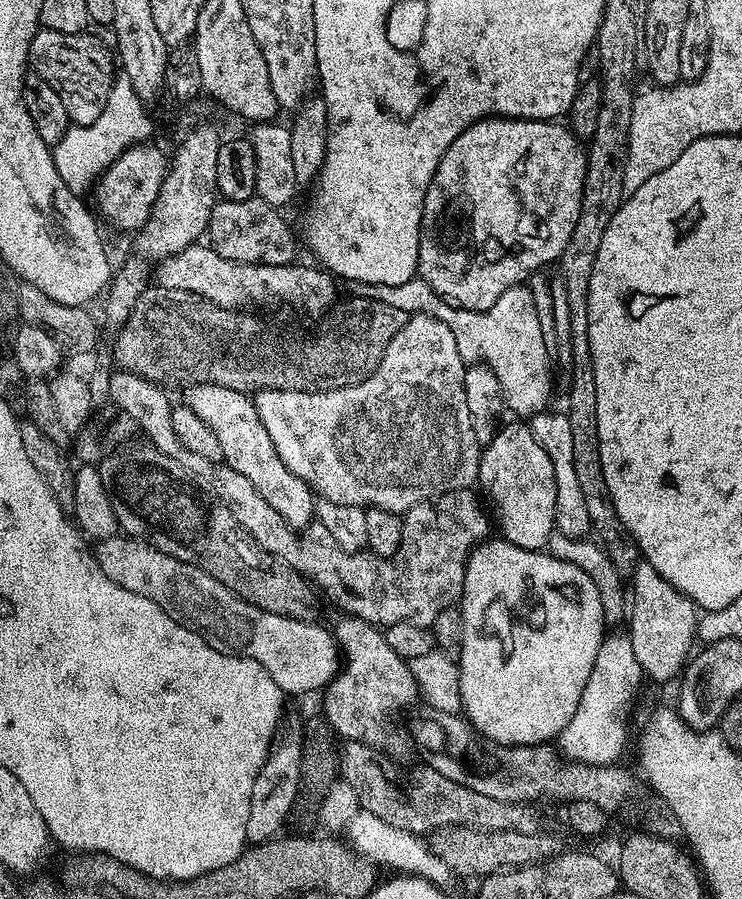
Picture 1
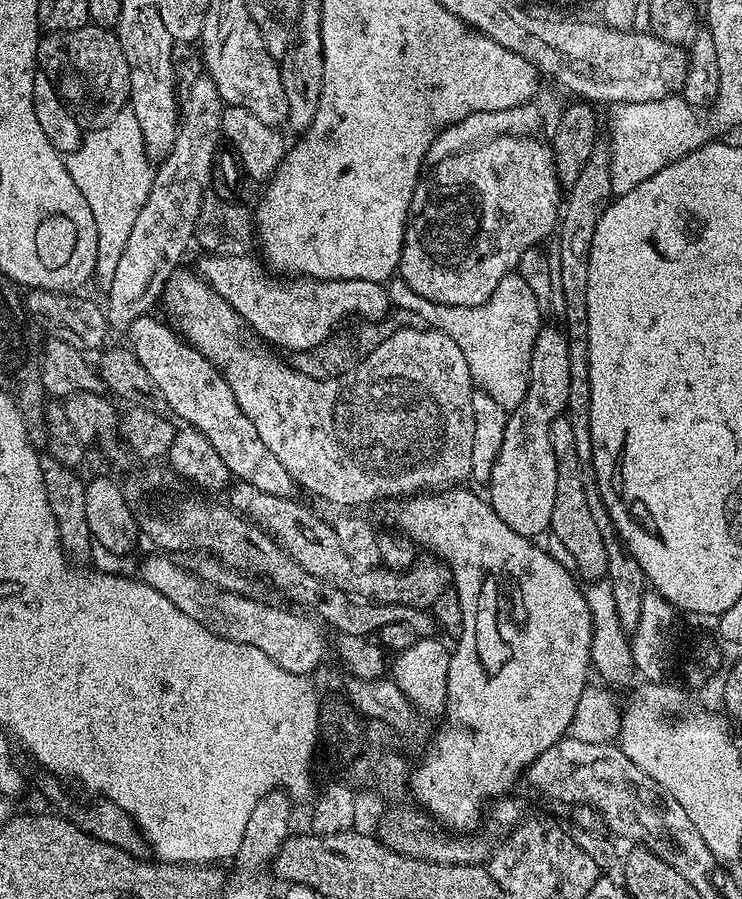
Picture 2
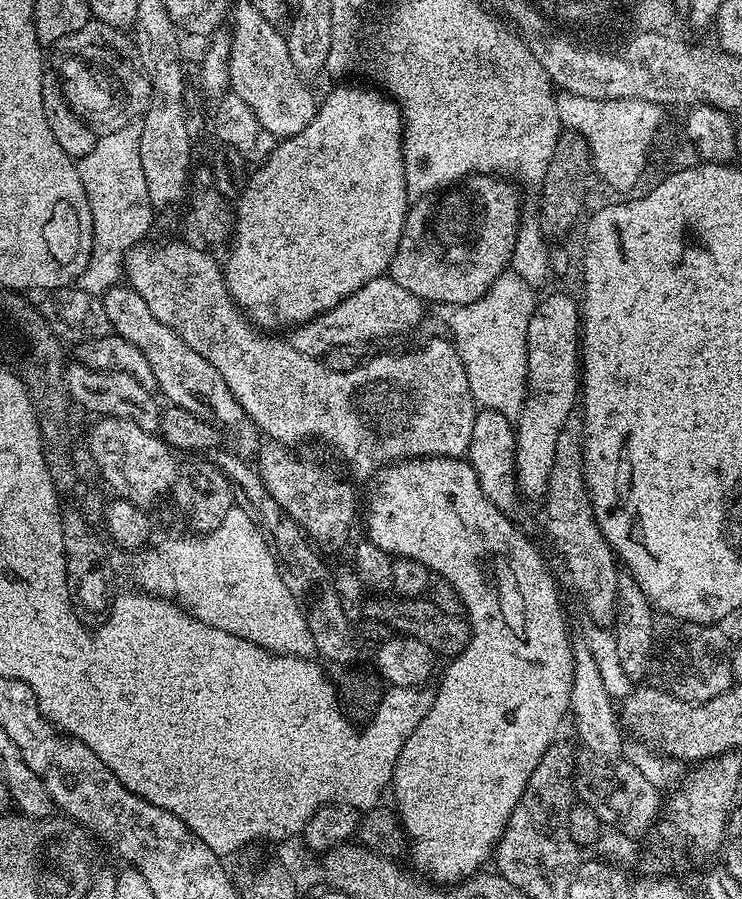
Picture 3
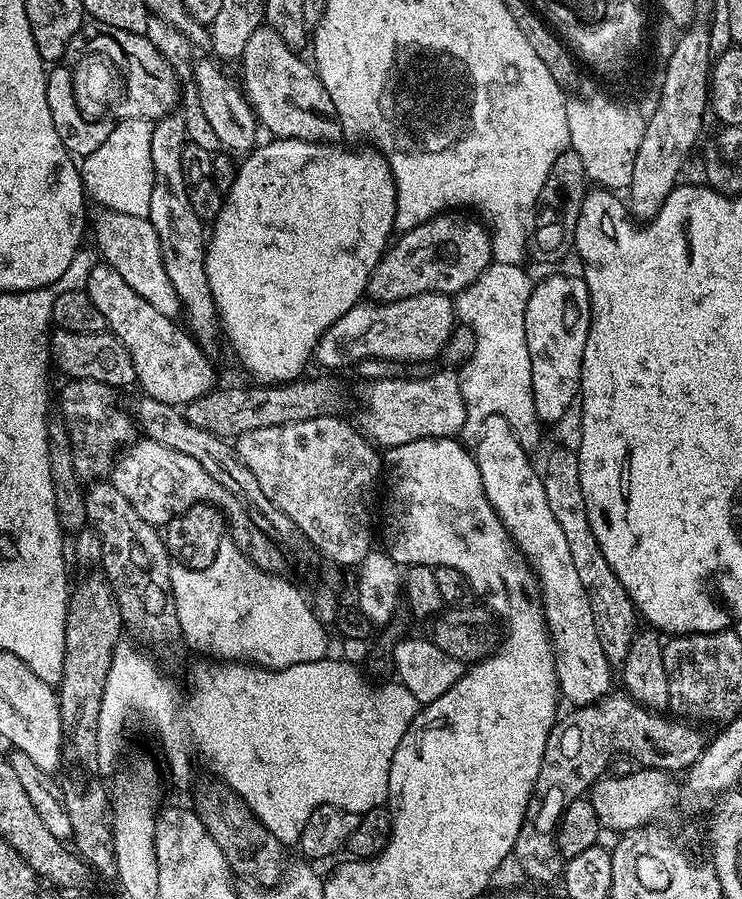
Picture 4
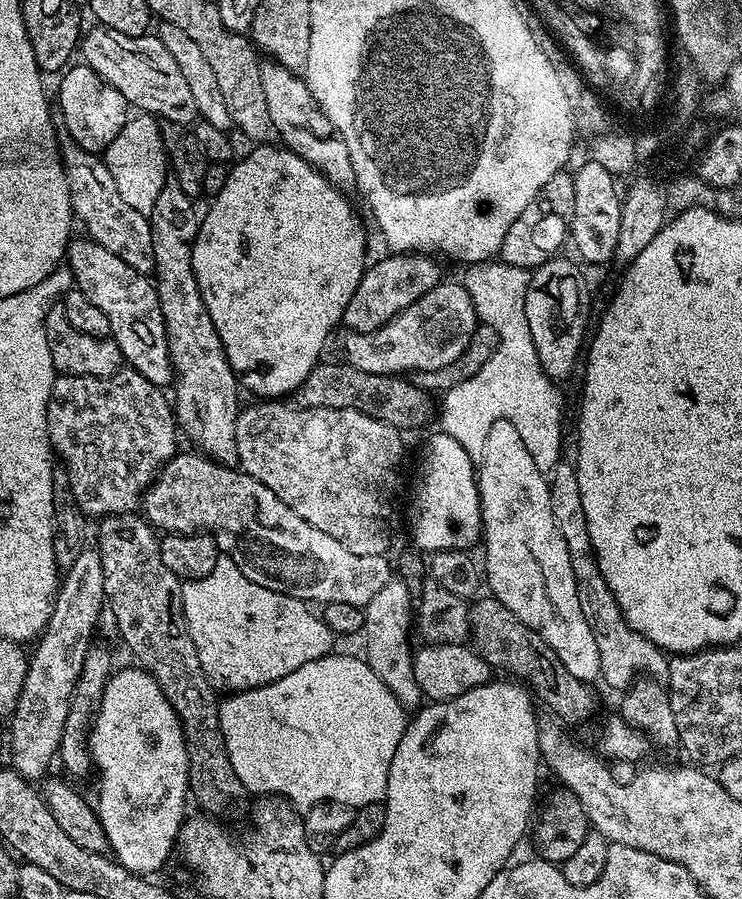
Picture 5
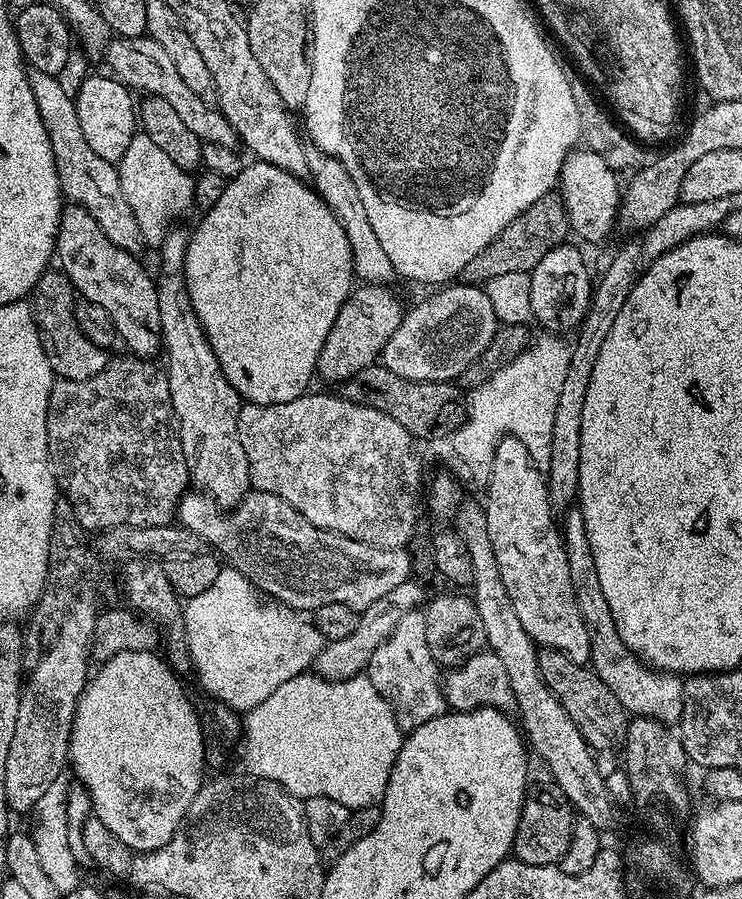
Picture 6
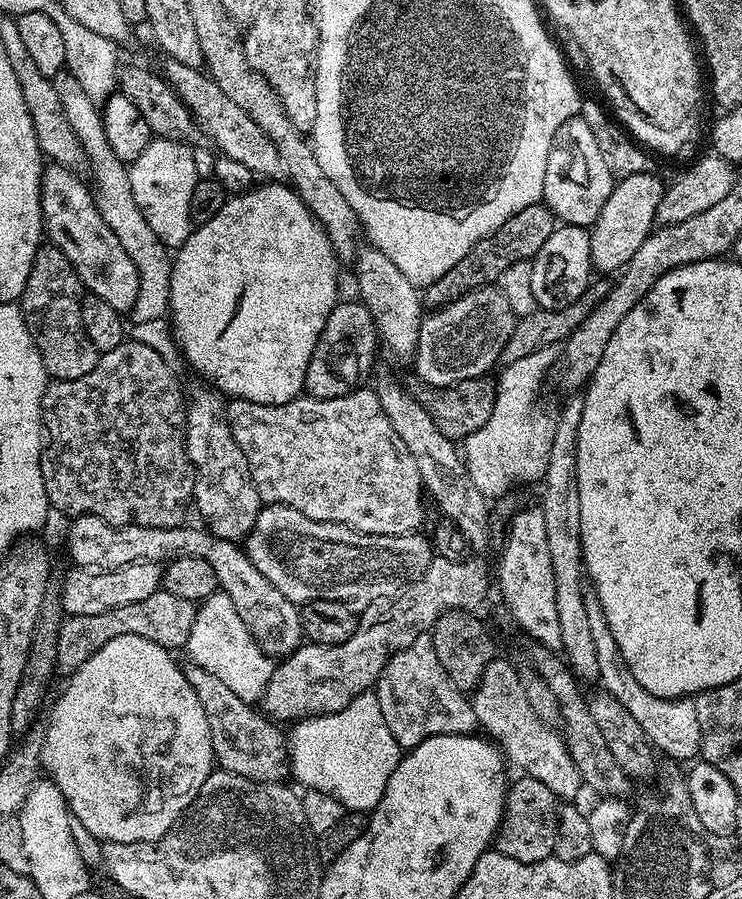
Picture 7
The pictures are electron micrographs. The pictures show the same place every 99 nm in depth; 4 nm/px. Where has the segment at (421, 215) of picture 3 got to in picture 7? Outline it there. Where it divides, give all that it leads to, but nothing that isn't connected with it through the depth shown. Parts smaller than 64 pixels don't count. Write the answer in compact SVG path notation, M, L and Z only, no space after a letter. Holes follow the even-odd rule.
M356 298L346 301L345 304L344 301L337 302L334 310L330 310L330 318L326 318L326 326L318 338L318 346L314 346L314 354L310 354L304 392L319 400L325 400L356 391L358 385L367 381L364 379L368 375L369 379L377 367L376 344L378 348L376 323L370 310L366 310L366 306Z

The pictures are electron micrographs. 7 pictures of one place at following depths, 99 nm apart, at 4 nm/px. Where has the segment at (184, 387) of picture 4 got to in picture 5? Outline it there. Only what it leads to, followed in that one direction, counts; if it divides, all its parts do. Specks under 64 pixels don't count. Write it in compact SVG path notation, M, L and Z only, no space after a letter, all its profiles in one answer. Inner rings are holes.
M91 238L73 239L68 245L66 264L73 272L75 287L110 322L111 339L116 341L116 347L124 355L124 364L150 378L150 382L161 386L173 383L172 354L168 349L168 335L162 318L162 310L158 302L155 283L145 273L128 266L106 246Z

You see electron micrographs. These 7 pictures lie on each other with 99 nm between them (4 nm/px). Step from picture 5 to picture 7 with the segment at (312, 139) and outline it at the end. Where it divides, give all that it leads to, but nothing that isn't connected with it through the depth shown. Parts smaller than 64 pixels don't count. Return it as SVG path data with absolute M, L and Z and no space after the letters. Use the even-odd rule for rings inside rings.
M371 246L357 247L354 257L355 264L356 288L360 291L358 299L361 304L366 306L366 310L370 310L370 314L376 323L377 337L382 341L383 347L385 344L398 359L411 361L418 346L420 322L426 315L426 308L422 303L421 289L412 284L410 278L406 278L406 274L402 274L402 270L398 270L398 266L394 266L394 262L390 262L390 258L386 258L386 254L382 254L382 250L377 248Z

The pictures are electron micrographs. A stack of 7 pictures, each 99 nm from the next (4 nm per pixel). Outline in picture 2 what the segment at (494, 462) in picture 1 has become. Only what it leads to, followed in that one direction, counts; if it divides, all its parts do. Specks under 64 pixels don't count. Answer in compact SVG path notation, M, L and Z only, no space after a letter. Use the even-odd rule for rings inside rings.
M541 327L536 346L532 351L530 374L526 398L516 408L511 409L506 422L506 438L502 438L502 450L492 467L492 477L486 482L487 495L490 497L492 509L517 534L529 538L540 538L552 527L554 514L554 494L558 481L556 455L554 446L550 446L550 426L565 415L570 398L570 354L568 353L568 337L556 328Z

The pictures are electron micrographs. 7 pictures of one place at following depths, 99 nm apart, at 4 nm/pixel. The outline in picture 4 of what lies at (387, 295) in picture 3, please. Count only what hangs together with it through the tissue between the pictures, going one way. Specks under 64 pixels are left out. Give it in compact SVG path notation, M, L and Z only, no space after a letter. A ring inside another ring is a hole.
M427 292L401 300L387 302L361 302L354 305L330 330L320 335L314 353L315 363L324 368L340 368L343 364L360 364L363 360L432 360L448 344L452 331L458 328L456 305L451 295Z

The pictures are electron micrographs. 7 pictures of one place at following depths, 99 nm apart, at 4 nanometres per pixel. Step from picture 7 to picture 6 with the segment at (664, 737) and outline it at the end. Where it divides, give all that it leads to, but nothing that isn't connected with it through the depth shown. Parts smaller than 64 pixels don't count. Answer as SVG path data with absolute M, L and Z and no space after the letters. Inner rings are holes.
M569 507L566 515L568 517L562 520L566 562L570 566L578 610L590 638L591 669L602 682L606 682L627 713L649 716L669 726L679 725L684 709L684 680L671 672L653 670L639 656L632 655L626 642L622 642L622 634L618 634L618 626L614 626L614 614L610 614L610 602L606 602L606 594L602 594L602 585L598 583L598 569L594 566L594 554L590 554L590 538L586 538L586 526L579 507Z

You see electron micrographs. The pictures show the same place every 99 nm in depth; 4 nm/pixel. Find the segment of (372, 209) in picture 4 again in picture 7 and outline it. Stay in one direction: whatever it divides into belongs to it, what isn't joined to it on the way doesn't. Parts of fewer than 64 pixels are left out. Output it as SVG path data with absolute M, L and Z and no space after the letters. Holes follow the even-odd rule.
M260 182L255 186L246 189L236 195L229 195L228 201L222 206L222 210L218 210L218 214L214 214L214 218L210 218L204 224L196 224L192 229L192 233L186 238L186 242L182 242L180 248L175 249L174 255L171 257L172 273L170 274L169 286L169 304L170 319L172 318L172 328L176 331L176 340L180 343L180 348L184 351L186 359L192 363L192 368L200 376L205 376L207 383L215 388L217 392L228 398L238 400L249 400L250 402L258 402L259 404L285 404L291 400L295 400L297 396L304 392L304 379L306 378L306 366L310 366L310 354L314 354L314 346L318 346L318 338L322 334L322 330L326 326L326 318L330 318L330 310L334 310L334 306L338 302L336 291L340 288L340 272L342 267L341 261L338 259L336 251L332 249L330 238L326 234L326 230L322 224L316 221L314 214L302 202L302 198L295 188L287 183L276 184L280 182Z

